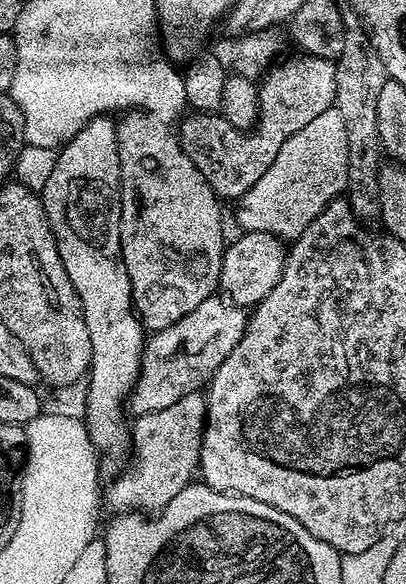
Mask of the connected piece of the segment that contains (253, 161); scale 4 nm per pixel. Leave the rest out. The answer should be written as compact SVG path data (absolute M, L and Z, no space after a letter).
M309 55L298 56L300 57L286 62L285 65L277 64L263 74L258 85L260 90L258 119L250 131L234 128L219 112L192 111L179 122L178 140L180 146L184 148L184 154L192 160L194 167L198 167L198 171L206 179L206 183L210 183L217 198L233 197L233 199L239 199L243 197L246 191L250 191L250 187L254 187L254 183L258 183L258 179L262 179L262 175L266 175L266 171L274 163L274 159L278 157L278 151L282 151L282 147L294 134L302 131L302 127L306 127L306 123L310 123L318 115L322 115L324 111L335 106L335 60Z

